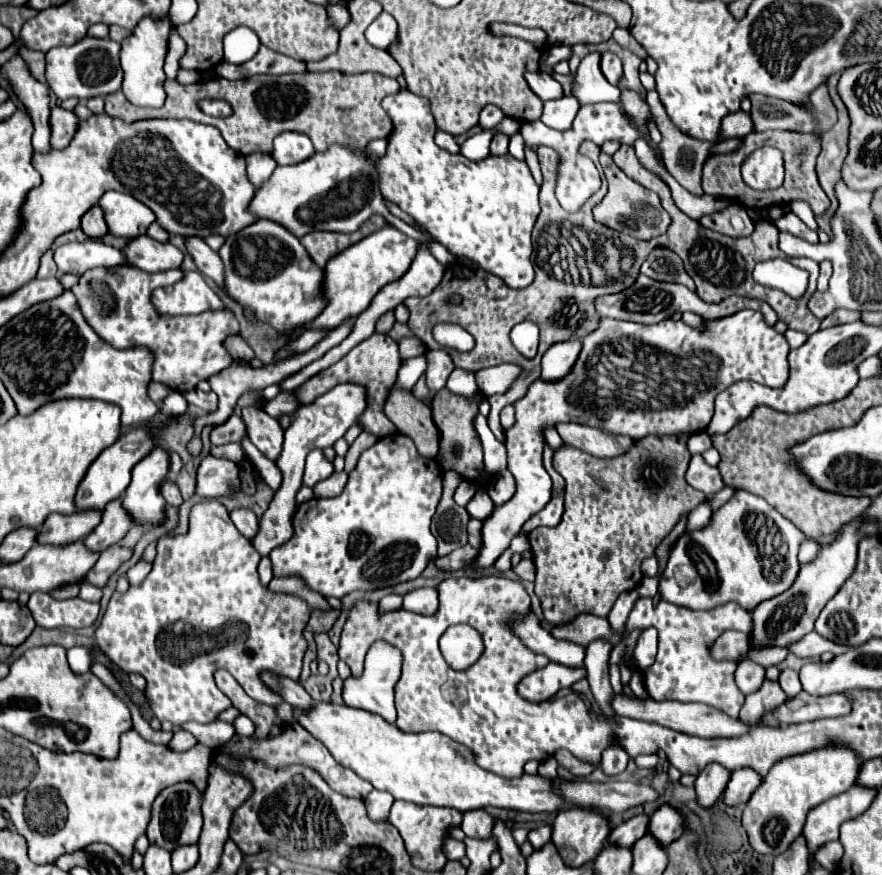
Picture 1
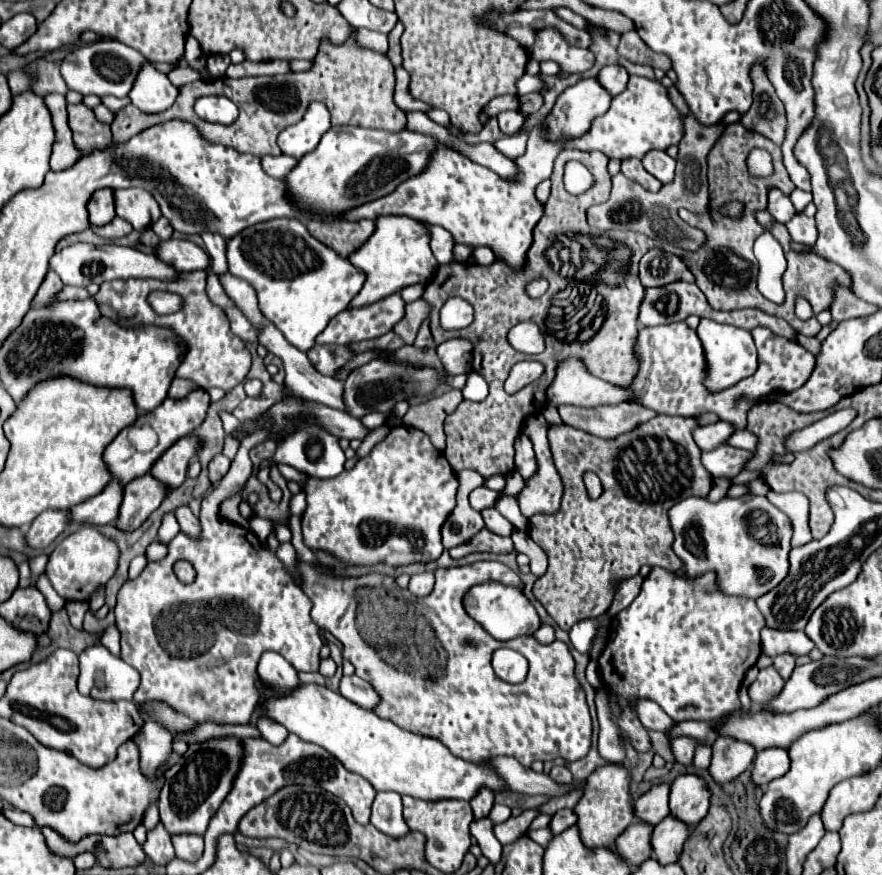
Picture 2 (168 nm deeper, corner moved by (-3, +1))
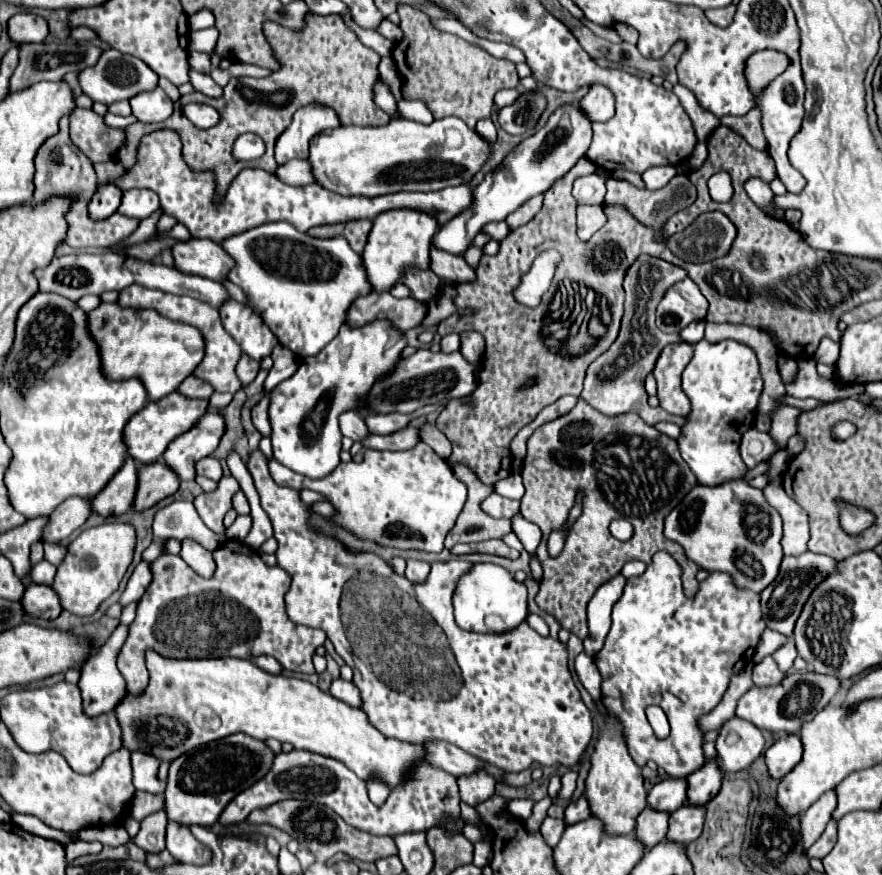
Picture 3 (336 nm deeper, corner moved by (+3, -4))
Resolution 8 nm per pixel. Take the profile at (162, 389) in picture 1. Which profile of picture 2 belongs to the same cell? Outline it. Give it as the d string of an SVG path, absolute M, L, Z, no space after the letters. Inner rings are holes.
M174 379L172 385L170 385L170 389L168 389L168 395L170 395L172 399L182 399L182 397L186 397L192 389L196 389L194 383L190 383L190 381L186 381L186 379Z

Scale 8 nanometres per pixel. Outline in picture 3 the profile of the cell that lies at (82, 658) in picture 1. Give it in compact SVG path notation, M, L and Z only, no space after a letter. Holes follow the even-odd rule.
M120 624L114 630L114 634L106 640L106 644L92 658L88 658L86 666L82 668L78 688L82 692L82 708L88 716L100 716L100 714L112 712L114 706L120 702L120 698L126 694L126 682L124 682L120 670L116 668L116 656L120 652L122 644L126 642L126 638L128 638L128 626Z

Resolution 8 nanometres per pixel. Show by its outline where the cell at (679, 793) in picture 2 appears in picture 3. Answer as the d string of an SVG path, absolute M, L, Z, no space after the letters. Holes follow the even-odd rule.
M716 758L704 762L702 768L698 768L686 778L688 780L688 804L710 802L720 792L722 778L724 778L724 772L720 770Z

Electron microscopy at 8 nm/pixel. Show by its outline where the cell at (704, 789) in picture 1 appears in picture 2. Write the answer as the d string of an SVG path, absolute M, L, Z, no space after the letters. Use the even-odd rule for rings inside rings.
M718 737L712 745L712 763L708 771L718 785L728 783L752 765L754 755L756 751L752 745L734 741L730 737Z

